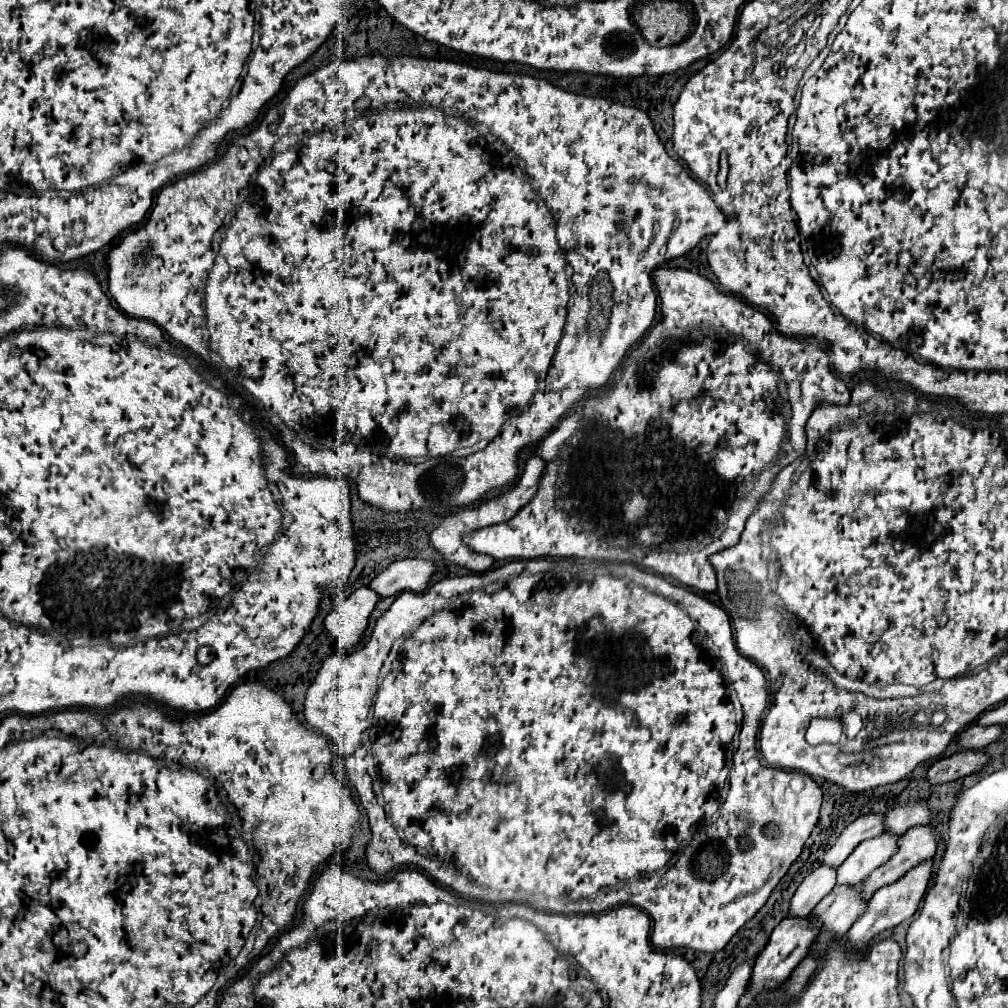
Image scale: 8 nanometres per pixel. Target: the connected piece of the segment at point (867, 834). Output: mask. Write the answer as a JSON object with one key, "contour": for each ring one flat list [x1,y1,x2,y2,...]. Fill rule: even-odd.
{"contour":[[867,814,867,816,859,816,855,822,851,822,841,836,837,838,837,842,825,852,821,864,823,866,831,866,831,868,839,868,845,858,863,842,869,838,875,838,877,834,881,834,881,814]]}

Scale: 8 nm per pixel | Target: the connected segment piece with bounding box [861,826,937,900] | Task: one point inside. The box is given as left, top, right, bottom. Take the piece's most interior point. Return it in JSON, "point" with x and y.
{"point":[915,846]}

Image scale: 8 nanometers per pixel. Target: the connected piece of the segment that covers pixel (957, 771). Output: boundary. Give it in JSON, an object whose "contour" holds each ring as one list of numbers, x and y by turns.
{"contour":[[957,752,953,756,937,760,929,768,927,780,929,780,929,784,945,784,945,782,953,782,957,778,965,778,965,776,977,772,979,768,983,768,987,760,989,760,989,756,985,756,983,752]]}

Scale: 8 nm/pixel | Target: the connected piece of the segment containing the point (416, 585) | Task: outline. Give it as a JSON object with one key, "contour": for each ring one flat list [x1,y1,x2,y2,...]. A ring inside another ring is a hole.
{"contour":[[397,560,389,568,385,568,379,576,375,576,369,584,371,590,375,590,381,598,395,596,403,590,421,592,429,586,431,574,435,572,433,562,427,560]]}

